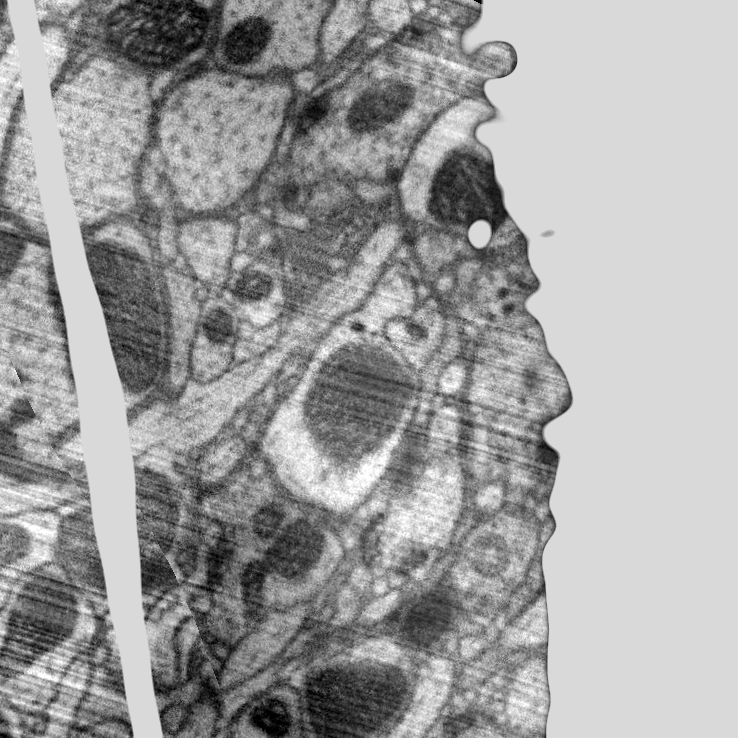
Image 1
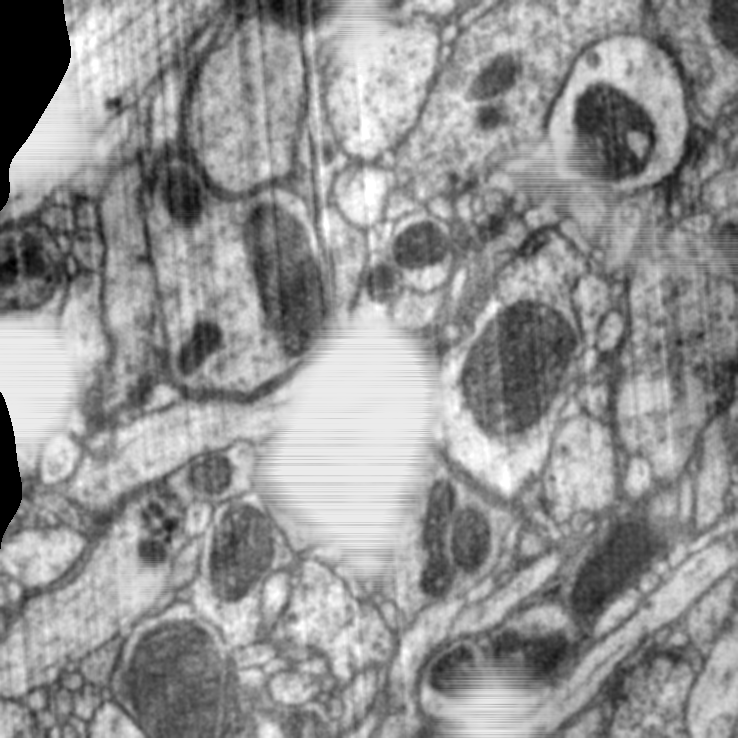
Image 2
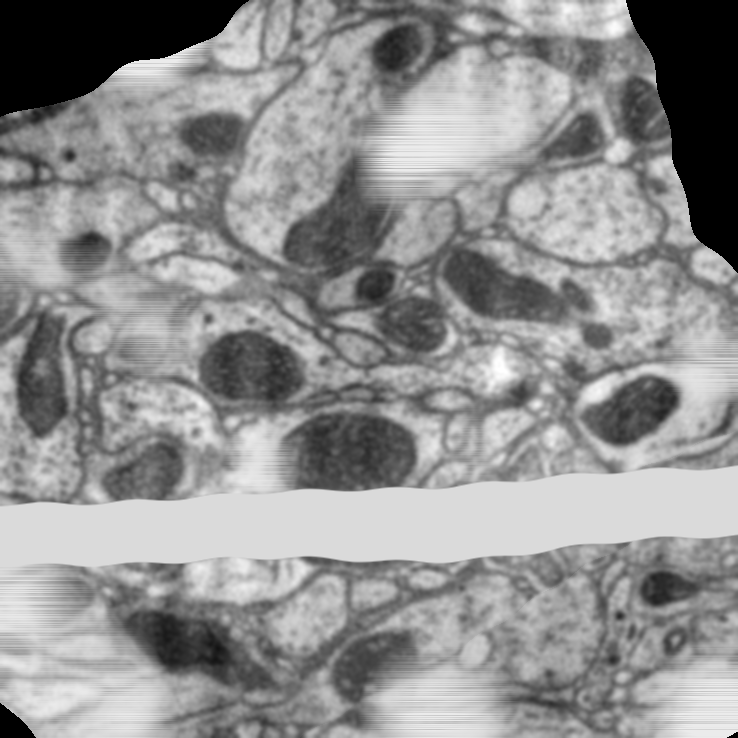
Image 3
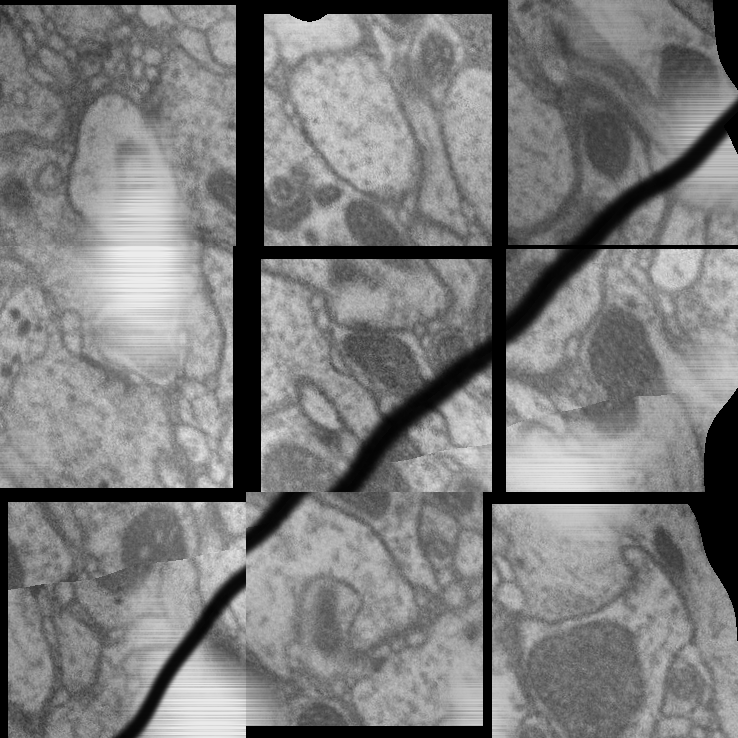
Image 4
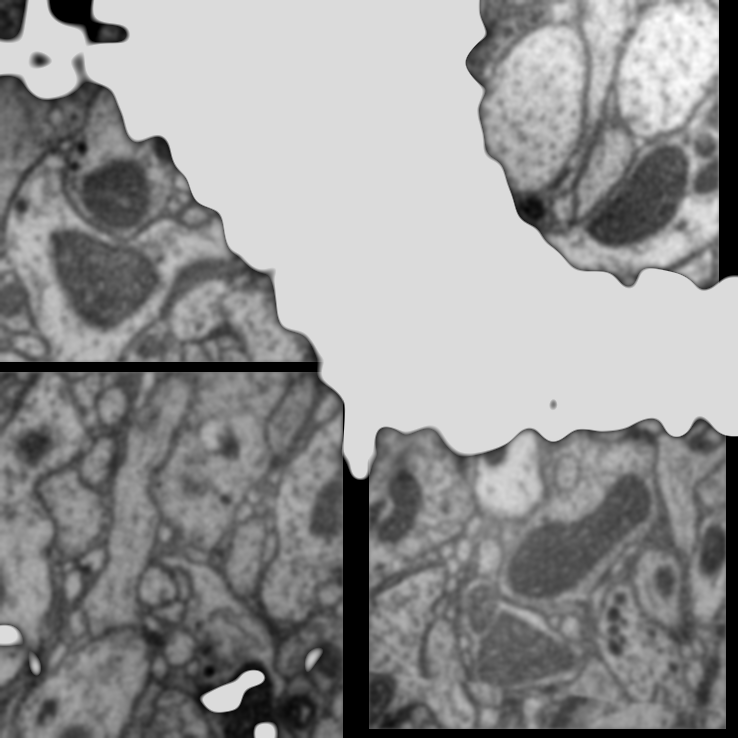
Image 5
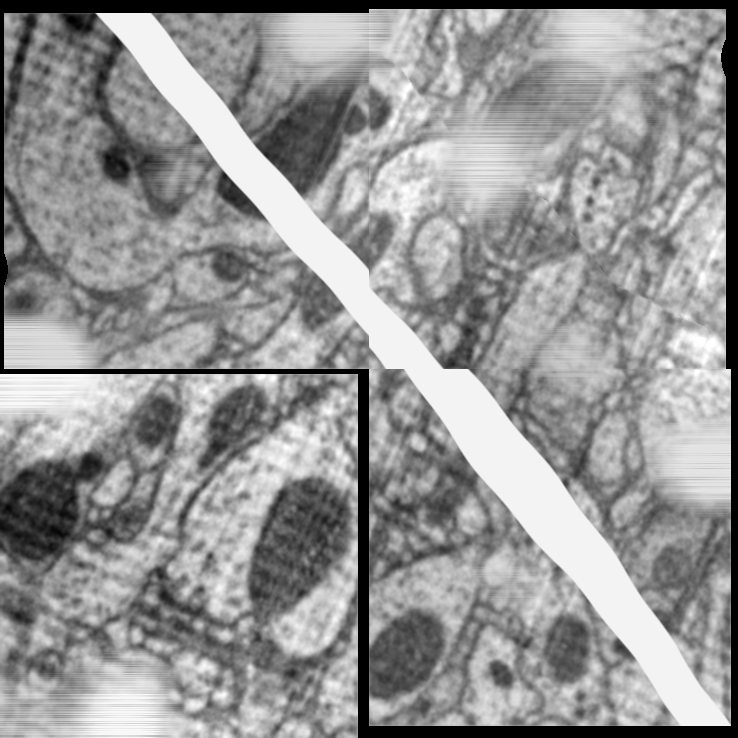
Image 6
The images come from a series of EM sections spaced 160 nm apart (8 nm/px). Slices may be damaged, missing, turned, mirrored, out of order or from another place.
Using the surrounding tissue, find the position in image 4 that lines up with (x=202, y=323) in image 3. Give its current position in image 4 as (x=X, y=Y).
(x=443, y=486)

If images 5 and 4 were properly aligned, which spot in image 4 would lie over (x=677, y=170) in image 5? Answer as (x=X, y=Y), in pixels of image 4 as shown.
(x=355, y=226)

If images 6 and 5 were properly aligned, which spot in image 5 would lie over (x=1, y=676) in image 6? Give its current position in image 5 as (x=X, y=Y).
(x=89, y=351)

